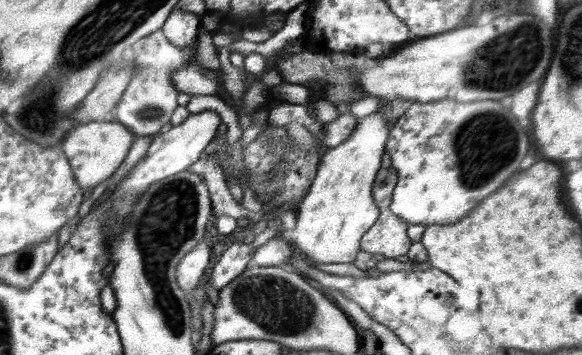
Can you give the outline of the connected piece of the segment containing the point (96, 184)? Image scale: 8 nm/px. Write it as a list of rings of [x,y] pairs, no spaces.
[[[107,119],[79,123],[73,131],[67,133],[59,147],[67,156],[77,185],[84,192],[89,187],[100,190],[112,177],[115,170],[123,163],[125,156],[133,145],[133,132],[122,123],[107,121]]]

